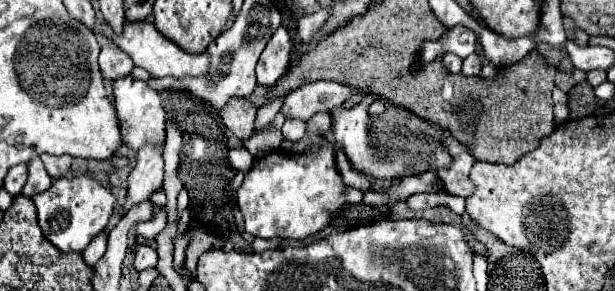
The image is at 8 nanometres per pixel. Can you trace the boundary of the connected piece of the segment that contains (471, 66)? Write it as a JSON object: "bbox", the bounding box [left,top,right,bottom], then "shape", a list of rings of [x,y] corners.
{"bbox":[462,53,482,75],"shape":[[[472,53],[470,57],[464,59],[464,65],[462,65],[464,75],[480,75],[480,71],[482,71],[482,59],[478,53]]]}

